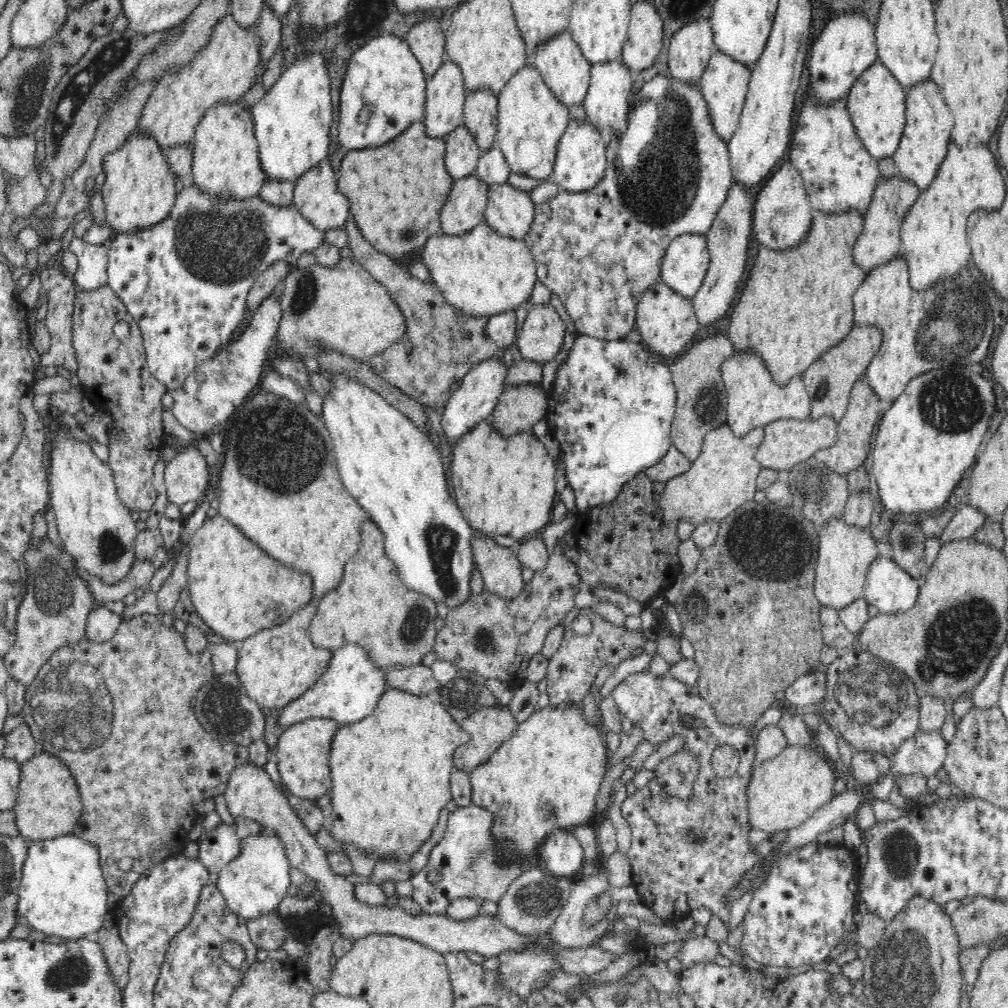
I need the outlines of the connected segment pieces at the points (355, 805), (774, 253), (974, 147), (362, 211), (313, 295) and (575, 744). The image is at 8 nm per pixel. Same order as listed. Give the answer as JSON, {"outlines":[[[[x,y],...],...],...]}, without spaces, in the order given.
{"outlines":[[[[388,687],[380,697],[376,708],[366,718],[363,718],[360,722],[340,725],[334,735],[328,755],[328,766],[332,774],[333,784],[331,788],[332,812],[330,812],[331,815],[329,817],[332,819],[332,827],[330,828],[332,838],[336,842],[342,842],[342,844],[352,844],[358,850],[364,850],[366,854],[372,854],[374,859],[382,858],[384,854],[394,854],[395,860],[408,862],[410,856],[424,844],[424,840],[430,838],[432,828],[434,828],[442,808],[450,802],[451,788],[449,787],[449,782],[450,776],[455,769],[453,766],[454,752],[458,746],[467,743],[470,737],[465,730],[461,729],[460,724],[453,719],[453,716],[439,703],[436,696],[414,696],[409,692]]],[[[813,210],[810,232],[808,232],[806,240],[798,244],[798,248],[794,248],[794,250],[784,250],[784,252],[782,252],[782,250],[772,250],[763,245],[759,247],[758,255],[756,256],[753,268],[750,270],[750,276],[748,276],[746,286],[744,286],[742,294],[739,295],[738,304],[732,308],[730,326],[728,326],[728,334],[726,335],[735,350],[754,350],[754,352],[758,352],[760,358],[764,360],[763,363],[765,367],[770,371],[774,382],[778,384],[778,386],[786,386],[794,376],[802,377],[804,372],[807,372],[808,366],[810,366],[814,360],[818,360],[824,352],[828,352],[832,346],[836,346],[838,342],[842,342],[844,336],[848,336],[848,332],[851,331],[850,328],[852,328],[854,324],[853,294],[856,293],[856,290],[861,286],[867,274],[867,272],[864,272],[864,270],[854,262],[853,257],[854,242],[856,242],[856,238],[860,236],[862,228],[864,228],[864,219],[853,210],[850,210],[850,212],[820,212]]],[[[970,138],[968,139],[969,142],[964,147],[958,147],[958,145],[954,143],[954,140],[951,140],[946,158],[944,158],[944,162],[940,164],[940,168],[938,168],[938,172],[936,172],[936,178],[932,180],[932,184],[930,184],[926,190],[922,190],[920,194],[918,194],[918,200],[912,204],[912,208],[910,208],[910,210],[908,210],[908,214],[904,216],[901,226],[901,252],[904,252],[908,265],[910,287],[916,291],[930,289],[932,286],[937,284],[936,282],[939,282],[940,280],[947,280],[948,278],[954,278],[954,276],[959,276],[960,272],[967,270],[968,262],[970,262],[971,258],[971,248],[969,242],[967,241],[968,216],[970,216],[976,208],[979,208],[979,210],[998,210],[998,208],[1002,206],[1002,202],[1004,202],[1004,196],[1007,194],[1006,186],[1004,185],[1002,174],[1000,173],[1000,168],[998,168],[999,162],[996,161],[994,154],[992,154],[986,146],[978,144],[978,142],[976,142],[976,138],[972,138],[972,140],[970,140]]],[[[423,121],[416,122],[406,132],[396,136],[392,144],[344,154],[336,176],[337,188],[348,197],[349,211],[362,236],[376,250],[396,261],[409,256],[418,248],[422,249],[430,236],[441,234],[438,218],[453,185],[453,178],[445,167],[445,139],[428,136],[424,126]]],[[[340,258],[340,262],[334,266],[334,268],[326,268],[318,263],[307,266],[306,268],[296,268],[291,267],[291,270],[286,275],[286,278],[282,282],[282,295],[280,295],[279,303],[281,308],[281,317],[279,322],[279,327],[277,328],[277,333],[275,334],[275,346],[279,352],[286,352],[290,355],[296,355],[296,357],[301,358],[304,354],[306,361],[315,361],[317,349],[320,348],[330,348],[335,350],[340,354],[344,354],[351,358],[356,358],[360,361],[368,362],[374,356],[378,356],[384,349],[388,348],[390,345],[400,340],[400,337],[405,331],[405,320],[402,311],[397,306],[397,303],[388,295],[388,289],[382,286],[378,280],[376,280],[364,267],[362,264],[357,262],[356,258]]],[[[581,705],[538,708],[530,718],[518,723],[514,734],[486,763],[477,765],[470,776],[471,802],[492,813],[493,827],[489,833],[496,841],[499,858],[505,860],[505,864],[510,864],[510,860],[520,860],[530,850],[539,848],[554,830],[571,830],[592,818],[600,783],[608,770],[604,737],[599,725],[592,727],[584,721]]]]}

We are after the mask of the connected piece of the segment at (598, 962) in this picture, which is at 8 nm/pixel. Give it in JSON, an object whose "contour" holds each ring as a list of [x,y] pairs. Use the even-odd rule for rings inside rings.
{"contour":[[[249,762],[236,766],[228,778],[228,784],[226,784],[223,795],[226,806],[233,818],[244,816],[255,820],[259,822],[259,826],[273,830],[283,841],[285,853],[291,866],[299,868],[307,876],[315,880],[315,892],[319,892],[324,901],[330,903],[332,916],[339,923],[339,931],[342,938],[355,942],[359,938],[372,933],[384,933],[416,940],[440,953],[471,950],[487,957],[497,956],[497,954],[507,950],[521,951],[532,943],[538,943],[544,949],[554,953],[556,961],[559,962],[564,972],[574,975],[596,974],[602,972],[614,962],[614,955],[608,953],[606,949],[602,949],[598,944],[576,949],[559,948],[557,944],[553,944],[553,940],[549,938],[549,933],[522,936],[502,924],[498,917],[491,917],[483,913],[467,921],[455,921],[446,916],[446,914],[429,915],[422,912],[420,915],[412,916],[399,906],[385,904],[376,906],[364,905],[353,893],[354,884],[332,871],[328,859],[326,859],[326,853],[316,841],[316,837],[310,834],[305,824],[293,811],[289,800],[282,791],[278,790],[276,783],[265,772],[264,767],[256,766]],[[550,947],[554,947],[554,950],[549,950]]]}

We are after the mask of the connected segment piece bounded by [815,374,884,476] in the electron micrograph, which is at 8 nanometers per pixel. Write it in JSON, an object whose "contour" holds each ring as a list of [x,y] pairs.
{"contour":[[[862,374],[856,380],[856,384],[854,384],[851,390],[846,412],[838,422],[837,438],[834,446],[818,450],[815,454],[816,460],[824,462],[830,470],[844,476],[847,476],[849,472],[852,472],[852,470],[860,465],[868,464],[871,452],[870,440],[872,440],[872,432],[874,432],[874,426],[879,424],[883,409],[883,403],[870,388],[865,375]]]}

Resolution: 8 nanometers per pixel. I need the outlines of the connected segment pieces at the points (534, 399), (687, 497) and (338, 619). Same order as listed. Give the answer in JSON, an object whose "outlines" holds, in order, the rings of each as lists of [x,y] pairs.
{"outlines":[[[[536,384],[505,386],[490,416],[491,425],[504,436],[532,432],[534,424],[545,420],[549,401],[549,393]]],[[[724,423],[707,432],[700,456],[694,460],[690,470],[668,480],[662,492],[659,508],[664,523],[671,521],[690,522],[695,527],[709,521],[722,523],[737,508],[754,500],[756,478],[761,466],[755,459],[756,450],[764,438],[764,428],[752,428],[746,436],[738,438]]],[[[367,520],[361,527],[361,531],[362,544],[360,544],[360,548],[358,548],[358,552],[356,552],[356,558],[350,560],[350,562],[346,564],[346,568],[344,568],[344,578],[342,578],[340,586],[336,586],[334,590],[326,592],[320,600],[314,602],[316,604],[316,614],[314,614],[314,618],[312,618],[312,623],[309,629],[309,636],[312,644],[314,644],[316,648],[324,648],[326,650],[338,650],[338,648],[344,646],[344,642],[348,642],[348,644],[359,644],[366,651],[368,658],[376,666],[379,666],[379,668],[384,670],[387,670],[390,666],[414,666],[414,664],[429,661],[432,658],[433,646],[437,636],[435,628],[435,620],[437,618],[436,603],[425,594],[418,594],[417,592],[403,586],[401,578],[397,575],[394,563],[392,563],[392,560],[389,560],[386,551],[384,551],[384,535],[382,534],[382,531],[376,527],[375,523]]]]}

